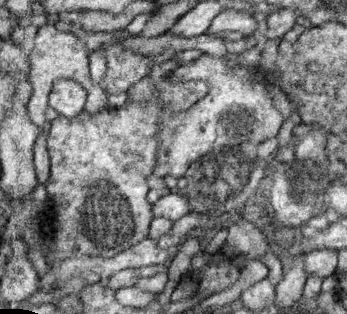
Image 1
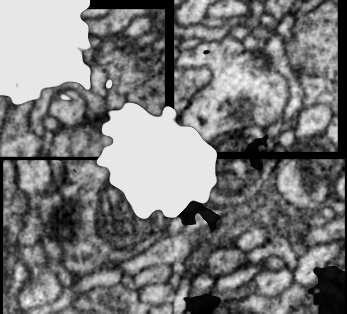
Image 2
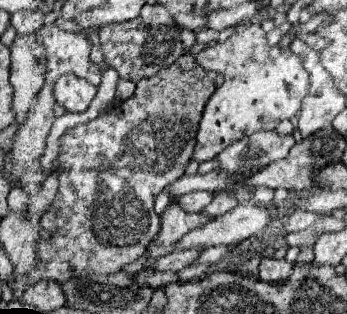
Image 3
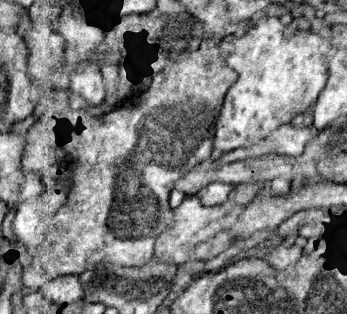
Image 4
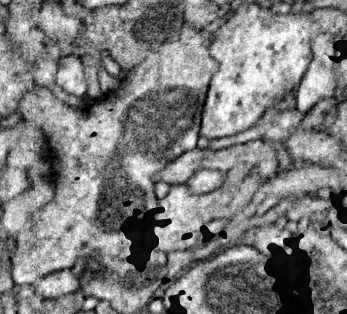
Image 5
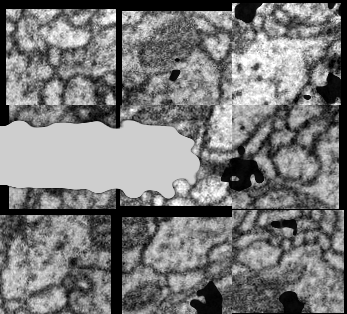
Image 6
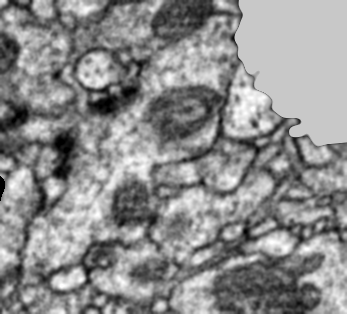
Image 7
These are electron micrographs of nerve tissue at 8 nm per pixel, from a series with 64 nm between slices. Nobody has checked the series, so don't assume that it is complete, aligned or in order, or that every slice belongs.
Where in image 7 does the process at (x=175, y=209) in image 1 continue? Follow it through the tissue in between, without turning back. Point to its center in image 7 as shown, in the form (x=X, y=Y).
(x=225, y=167)

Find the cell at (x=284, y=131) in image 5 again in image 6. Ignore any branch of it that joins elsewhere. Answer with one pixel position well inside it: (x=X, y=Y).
(x=285, y=138)

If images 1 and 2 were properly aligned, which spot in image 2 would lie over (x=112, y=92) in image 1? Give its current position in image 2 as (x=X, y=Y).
(x=112, y=99)

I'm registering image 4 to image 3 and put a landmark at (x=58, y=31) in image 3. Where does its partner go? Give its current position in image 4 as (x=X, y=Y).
(x=75, y=24)

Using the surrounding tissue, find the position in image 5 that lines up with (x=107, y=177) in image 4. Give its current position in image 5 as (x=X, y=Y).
(x=94, y=171)

